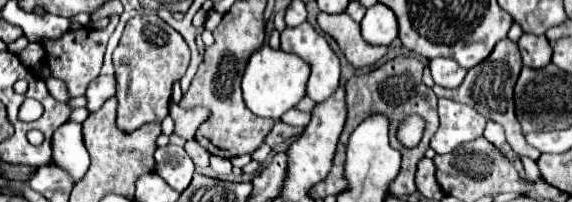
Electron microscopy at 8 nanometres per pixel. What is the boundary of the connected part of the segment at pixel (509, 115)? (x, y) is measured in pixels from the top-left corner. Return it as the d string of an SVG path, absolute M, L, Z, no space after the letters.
M501 39L485 61L481 61L479 65L475 65L473 69L469 69L467 77L463 79L463 83L459 87L447 89L447 87L441 87L441 85L433 85L433 93L437 97L453 99L457 103L465 103L465 105L469 105L473 109L479 109L481 115L485 115L487 119L499 123L505 129L507 143L511 145L511 149L517 155L527 155L531 159L537 159L541 153L527 143L527 139L525 139L525 135L521 131L521 125L519 125L519 121L515 117L513 87L515 87L515 81L519 77L519 71L521 71L521 53L519 53L517 43L513 43L511 39Z

